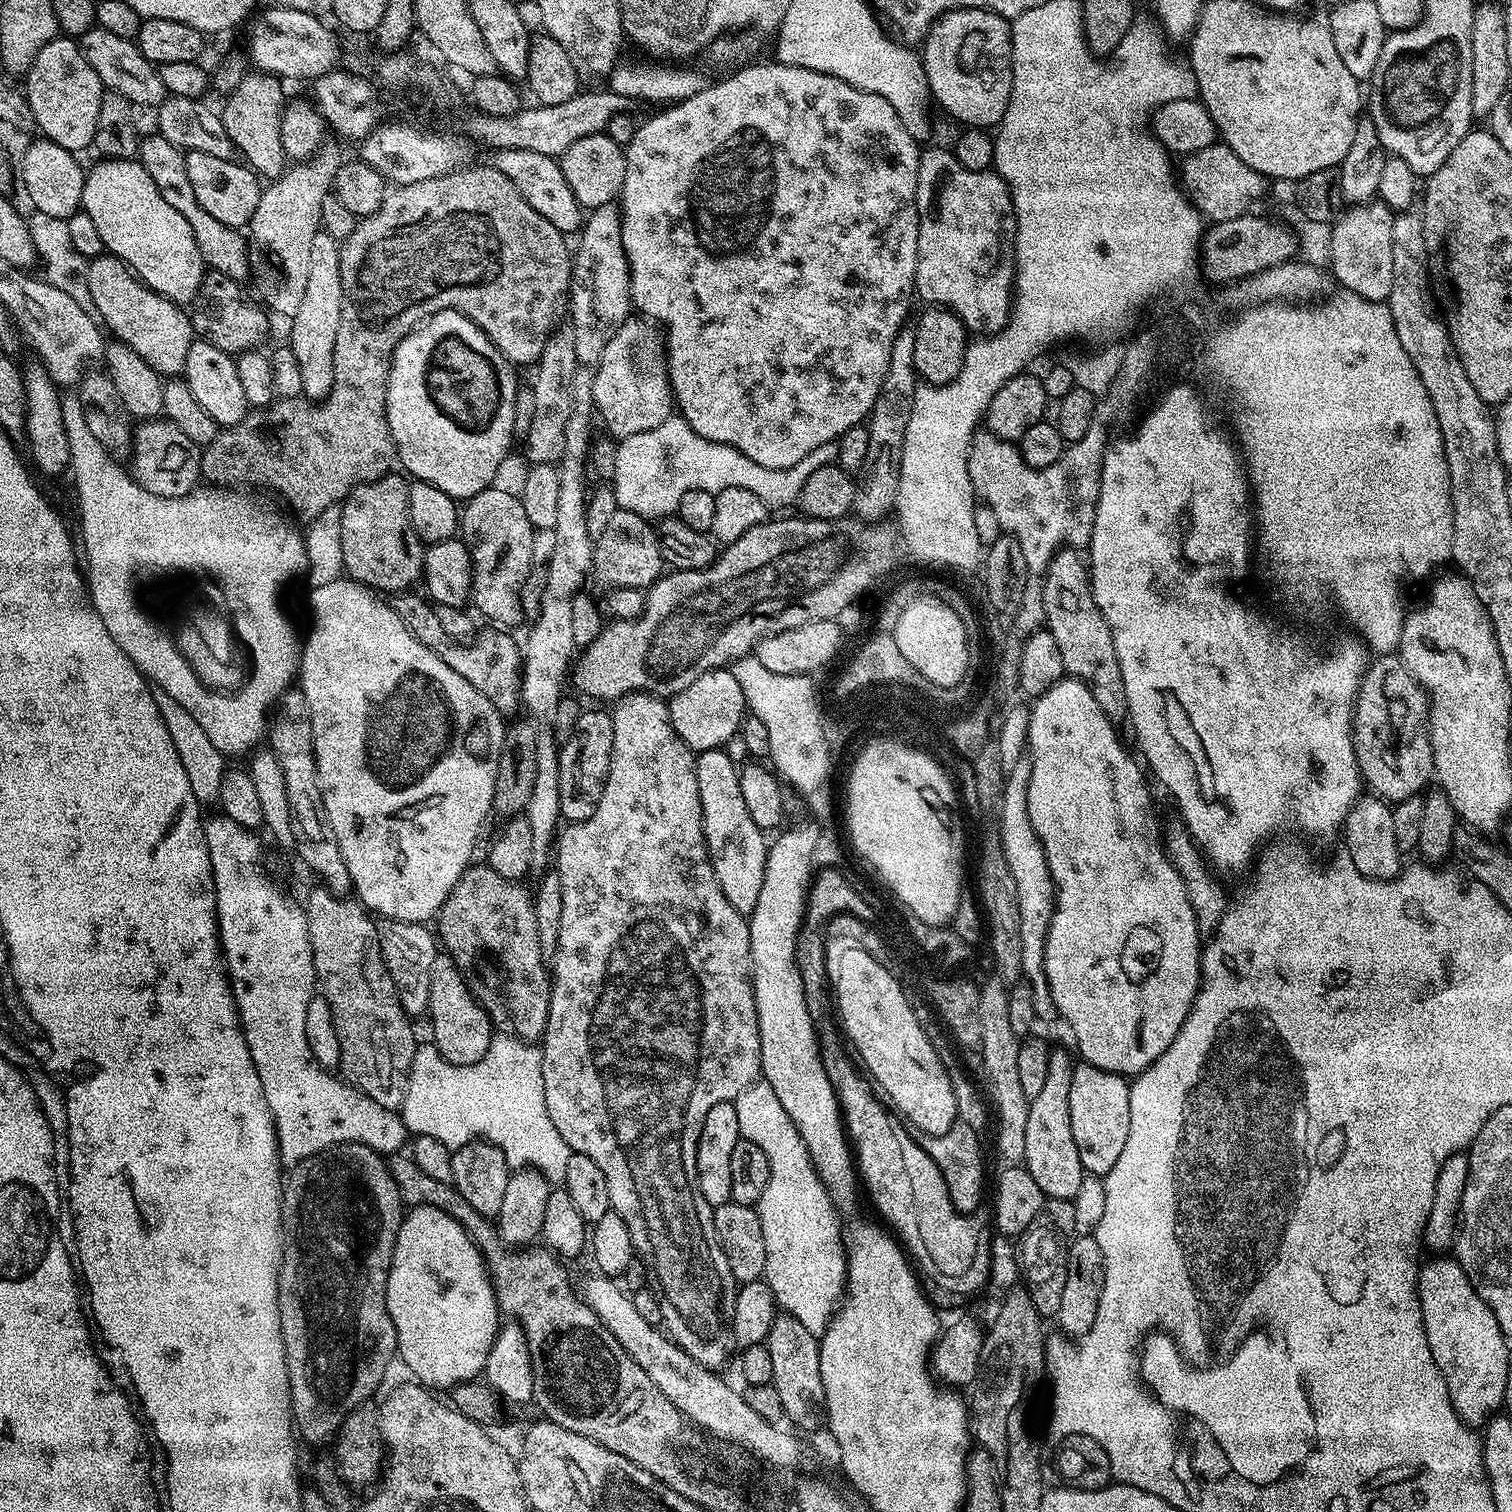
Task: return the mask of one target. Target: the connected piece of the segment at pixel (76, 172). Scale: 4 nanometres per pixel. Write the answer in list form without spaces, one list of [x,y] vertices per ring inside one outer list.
[[[39,138],[24,152],[18,166],[18,180],[24,183],[24,192],[28,195],[31,207],[50,214],[51,217],[67,220],[75,212],[81,211],[82,190],[86,175],[85,165],[80,165],[77,153],[58,146],[47,138]]]

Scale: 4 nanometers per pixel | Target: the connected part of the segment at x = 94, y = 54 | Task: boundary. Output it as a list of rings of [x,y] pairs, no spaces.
[[[97,26],[79,36],[78,43],[82,58],[94,66],[94,74],[98,74],[107,91],[122,94],[122,98],[141,109],[152,110],[163,102],[166,93],[159,71],[140,53],[133,41],[118,38],[118,34],[110,34],[110,30],[102,30]]]

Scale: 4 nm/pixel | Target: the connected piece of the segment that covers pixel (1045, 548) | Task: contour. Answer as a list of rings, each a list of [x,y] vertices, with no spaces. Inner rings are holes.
[[[1095,420],[1090,426],[1090,430],[1085,436],[1075,441],[1070,448],[1070,456],[1072,452],[1072,468],[1064,468],[1065,466],[1057,466],[1054,468],[1032,468],[1022,458],[1019,447],[1013,441],[1003,440],[998,438],[994,433],[987,430],[977,431],[976,435],[972,437],[972,449],[968,452],[968,469],[970,470],[970,482],[972,483],[972,491],[975,499],[981,504],[985,504],[990,510],[994,510],[995,517],[998,518],[1003,531],[1007,535],[1018,538],[1018,542],[1022,546],[1022,554],[1024,555],[1024,566],[1029,573],[1036,572],[1036,574],[1043,573],[1044,569],[1048,567],[1051,560],[1056,557],[1056,553],[1061,548],[1067,546],[1069,548],[1075,548],[1077,550],[1083,549],[1091,541],[1092,531],[1094,530],[1094,518],[1096,517],[1096,507],[1100,501],[1100,483],[1102,482],[1102,466],[1104,465],[1104,455],[1107,454],[1110,447],[1110,439],[1108,440],[1108,432],[1110,432],[1110,426],[1104,420]]]

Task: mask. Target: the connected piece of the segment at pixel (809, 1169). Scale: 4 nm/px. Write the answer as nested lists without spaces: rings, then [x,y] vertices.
[[[763,1078],[756,1081],[756,1083],[751,1084],[746,1090],[742,1090],[742,1094],[735,1100],[735,1106],[738,1110],[738,1130],[740,1131],[741,1137],[745,1140],[749,1140],[750,1142],[754,1142],[758,1146],[762,1146],[762,1150],[766,1150],[766,1158],[770,1158],[770,1182],[766,1182],[766,1190],[762,1190],[762,1198],[760,1199],[759,1205],[758,1205],[758,1211],[760,1213],[760,1221],[762,1222],[762,1238],[766,1238],[766,1266],[764,1267],[764,1274],[763,1274],[763,1281],[765,1284],[768,1284],[770,1286],[770,1290],[774,1294],[774,1298],[776,1299],[777,1305],[787,1315],[793,1316],[794,1318],[798,1318],[798,1322],[802,1322],[802,1326],[806,1326],[806,1330],[810,1330],[810,1334],[814,1334],[817,1338],[823,1336],[824,1331],[828,1328],[829,1322],[832,1320],[833,1316],[836,1315],[838,1311],[838,1305],[843,1301],[845,1295],[846,1295],[846,1281],[848,1278],[848,1258],[846,1255],[846,1236],[845,1233],[842,1231],[842,1224],[840,1228],[840,1216],[841,1213],[838,1211],[835,1204],[832,1202],[832,1196],[829,1194],[829,1192],[826,1190],[826,1186],[823,1184],[823,1182],[820,1181],[820,1176],[818,1173],[816,1173],[816,1167],[814,1166],[814,1162],[810,1158],[810,1154],[806,1150],[806,1142],[802,1142],[802,1138],[798,1134],[798,1130],[794,1126],[794,1122],[790,1118],[790,1114],[786,1114],[786,1110],[782,1110],[782,1102],[778,1102],[778,1094],[774,1094],[774,1090],[770,1090],[770,1086],[767,1082],[764,1081]]]

